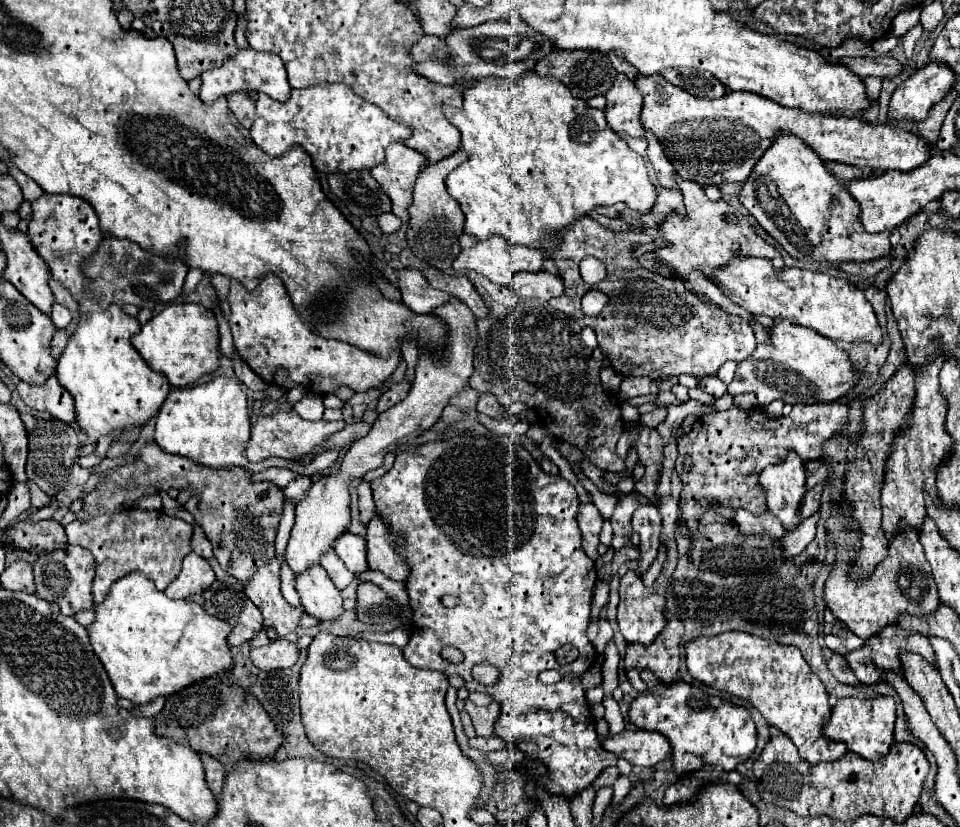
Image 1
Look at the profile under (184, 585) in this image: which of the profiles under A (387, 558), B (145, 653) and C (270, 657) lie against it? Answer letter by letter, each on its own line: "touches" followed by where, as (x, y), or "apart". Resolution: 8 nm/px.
A: apart
B: touches (173, 598)
C: apart

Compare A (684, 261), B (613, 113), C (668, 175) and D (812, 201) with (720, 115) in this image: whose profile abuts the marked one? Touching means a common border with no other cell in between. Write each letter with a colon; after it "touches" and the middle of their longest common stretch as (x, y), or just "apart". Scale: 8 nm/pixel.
A: touches (690, 180)
B: touches (642, 105)
C: touches (663, 151)
D: touches (771, 146)

